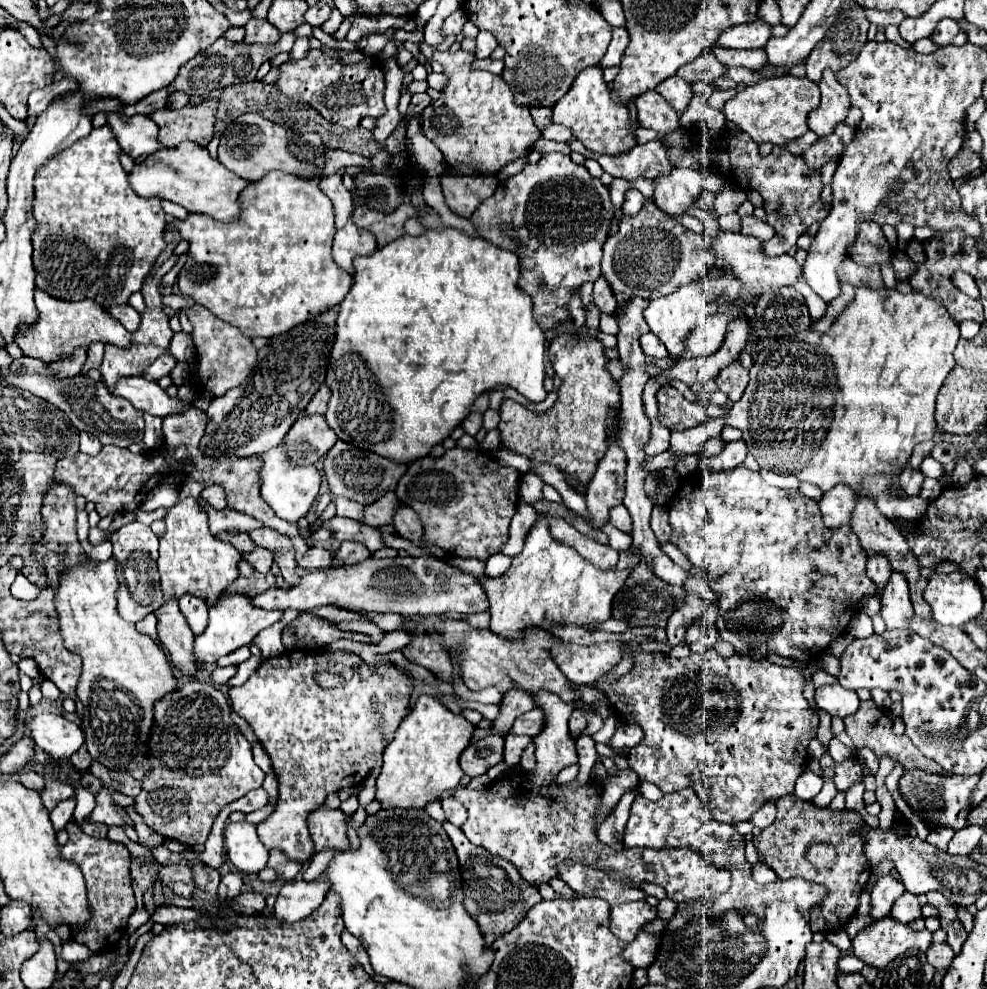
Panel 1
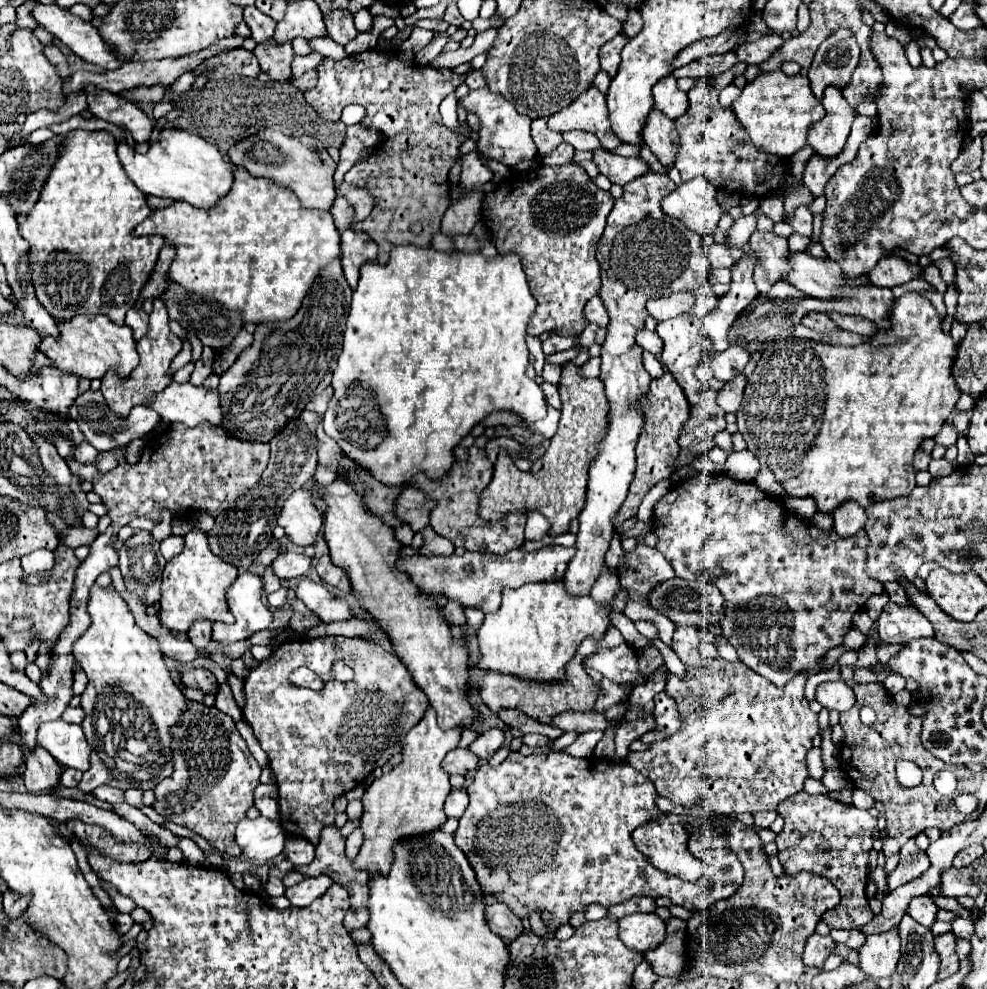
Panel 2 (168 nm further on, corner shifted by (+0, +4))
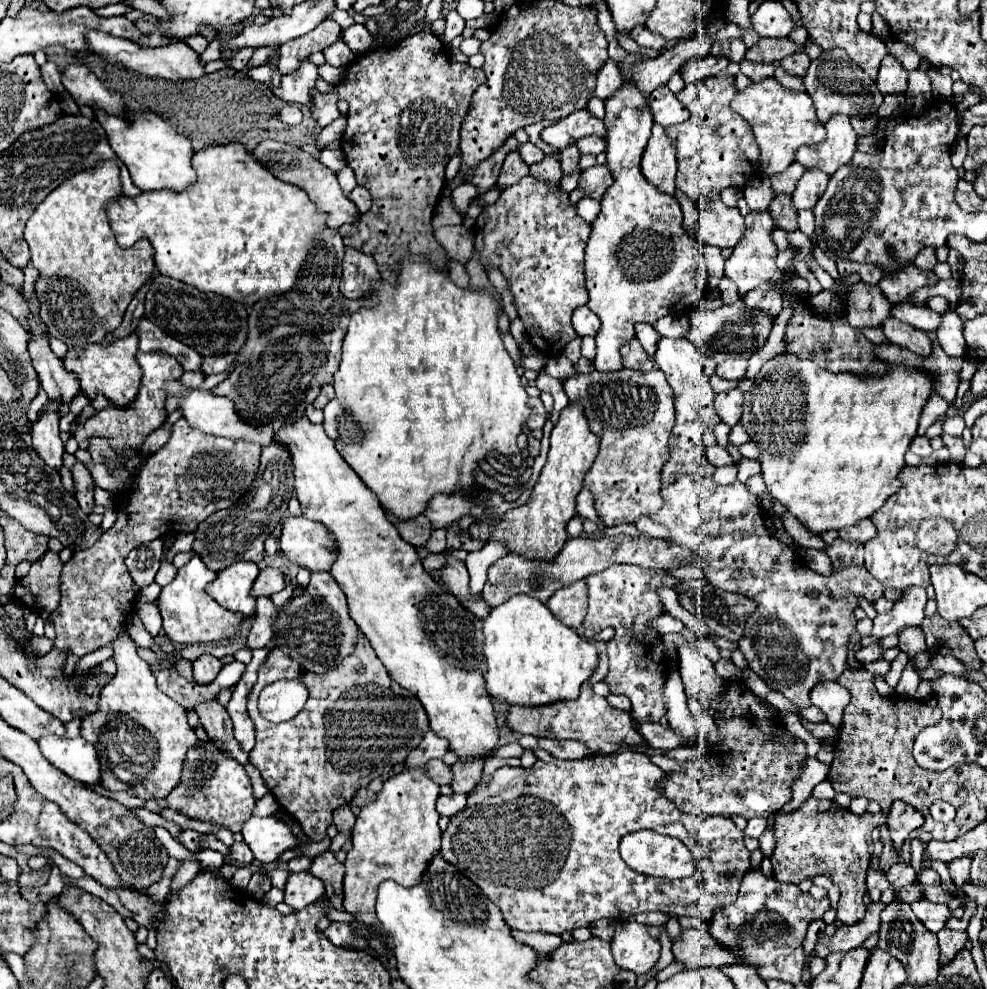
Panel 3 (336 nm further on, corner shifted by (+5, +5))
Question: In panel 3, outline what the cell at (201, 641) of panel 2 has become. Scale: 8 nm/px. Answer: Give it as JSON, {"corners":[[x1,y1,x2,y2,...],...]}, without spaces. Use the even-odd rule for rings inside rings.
{"corners":[[203,654,201,658,197,658,197,660,193,662,195,682,201,684,201,686,211,684,211,682,217,678,217,674,219,674,221,668,223,668,223,664,221,664,219,658,215,658,215,656,211,656,211,654]]}

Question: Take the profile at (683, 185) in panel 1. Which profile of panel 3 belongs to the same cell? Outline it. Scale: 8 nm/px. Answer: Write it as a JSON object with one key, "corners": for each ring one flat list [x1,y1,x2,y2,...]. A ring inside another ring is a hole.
{"corners":[[721,200,713,202,697,222,699,236,719,248,735,248,745,236,745,220,739,214,739,208,727,208]]}

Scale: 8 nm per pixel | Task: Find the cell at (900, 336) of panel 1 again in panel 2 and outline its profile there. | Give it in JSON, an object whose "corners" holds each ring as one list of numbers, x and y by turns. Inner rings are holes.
{"corners":[[934,311,934,321,918,321,918,327,912,327,908,335,892,345,874,345,874,341,846,347,846,345,826,345,822,341,812,341,812,339,794,339,788,337,784,341,776,341,768,349,762,351,762,357,754,369,754,373,748,377,748,385,744,391,744,399,736,411,738,415,738,431,742,433,744,441,748,443,748,451,754,453,754,457,760,461,760,465,768,467,776,479,782,483,788,495,792,497,804,497,810,495,814,497,816,505,824,513,832,513,834,507,838,507,844,501,858,501,862,507,868,507,876,501,884,499,896,499,896,497,906,497,912,493,916,487,914,481,914,469,912,469,912,457,914,451,920,447,924,439,934,437,950,413,954,411,954,405,958,401,958,393,954,393,954,387,950,385,950,365,954,363,954,349,956,343,950,337,950,333,944,333,942,329,942,319]]}

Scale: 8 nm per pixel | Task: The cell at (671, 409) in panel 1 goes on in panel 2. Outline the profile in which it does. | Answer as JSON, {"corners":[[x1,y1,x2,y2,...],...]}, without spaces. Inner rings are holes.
{"corners":[[664,369,664,375,660,379,654,379,650,383,650,397,646,397,644,413,646,413,646,421,644,421,644,429,642,429,638,445,636,445,638,469,634,473,634,481,630,485,628,497,626,497,622,509,618,511,618,521,614,521,616,525,622,525,626,519,634,517,638,511,638,505,640,505,642,497,648,493,648,489,654,487,660,479,668,479,672,475,670,465,678,453,678,435,680,435,682,425,690,417,690,405,688,405,688,399,684,397,684,391,676,385,674,377,668,369]]}

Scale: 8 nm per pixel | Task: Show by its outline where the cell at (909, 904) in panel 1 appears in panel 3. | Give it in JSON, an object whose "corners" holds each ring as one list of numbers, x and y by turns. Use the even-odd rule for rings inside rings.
{"corners":[[915,900,911,904,915,916,923,922,923,926,937,934,941,928,945,928,947,920,951,918,951,910,947,904,933,904,933,902,927,902,927,900]]}

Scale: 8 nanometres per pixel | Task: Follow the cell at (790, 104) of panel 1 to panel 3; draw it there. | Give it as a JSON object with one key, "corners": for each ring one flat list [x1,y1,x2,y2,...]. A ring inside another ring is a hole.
{"corners":[[765,78,751,84,733,100,733,110,751,126,755,142,759,146,759,170,767,176,783,172,793,164,793,156,799,146,821,144,825,140,825,128,819,124,813,100,807,92,791,92,783,88,775,78]]}

